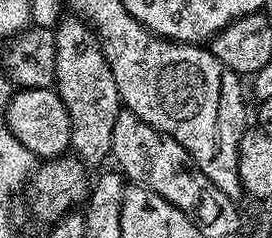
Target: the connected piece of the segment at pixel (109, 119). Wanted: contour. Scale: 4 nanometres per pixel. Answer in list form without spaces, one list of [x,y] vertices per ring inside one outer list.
[[[63,18],[53,28],[56,37],[56,77],[54,82],[60,98],[70,114],[72,137],[70,145],[73,154],[94,169],[105,159],[111,158],[112,129],[116,129],[116,117],[124,110],[120,93],[116,89],[116,77],[108,69],[108,61],[93,27],[85,19]]]

